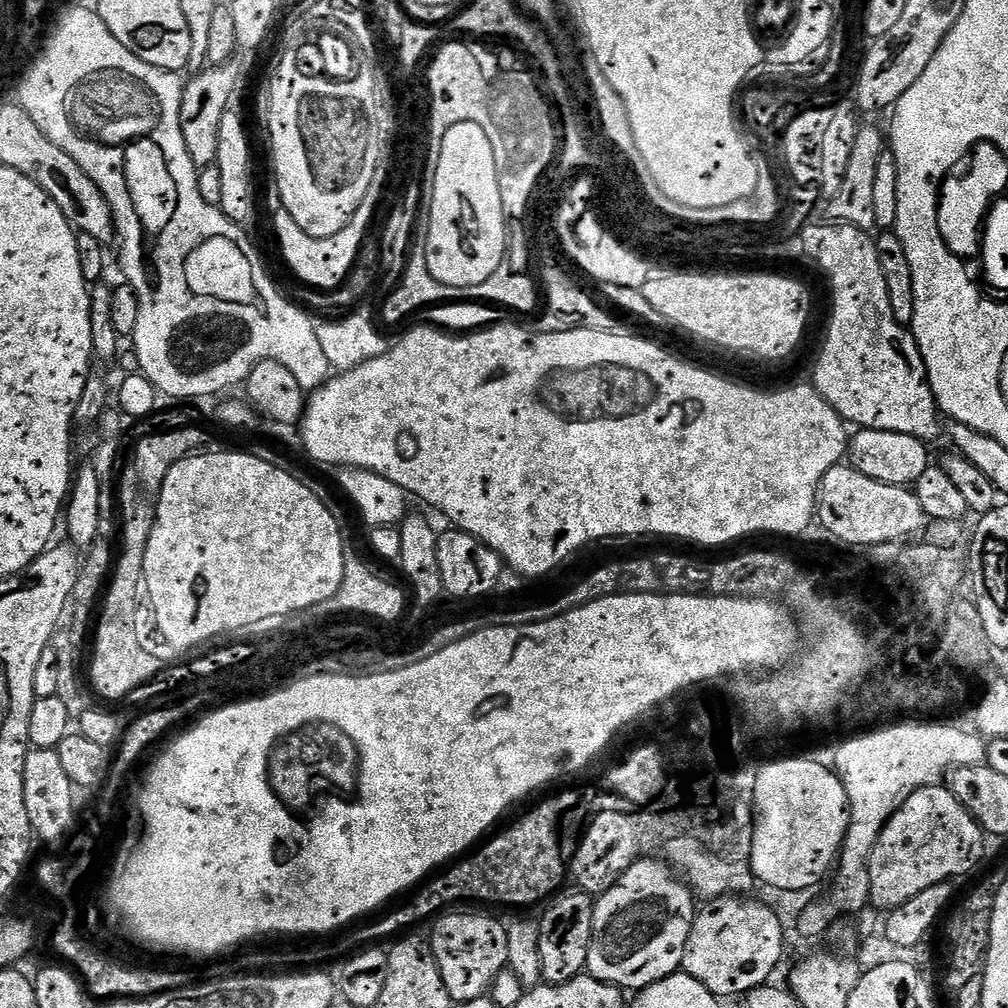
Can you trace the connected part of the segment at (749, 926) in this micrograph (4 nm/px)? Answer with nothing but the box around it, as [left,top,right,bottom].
[682,894,784,998]

